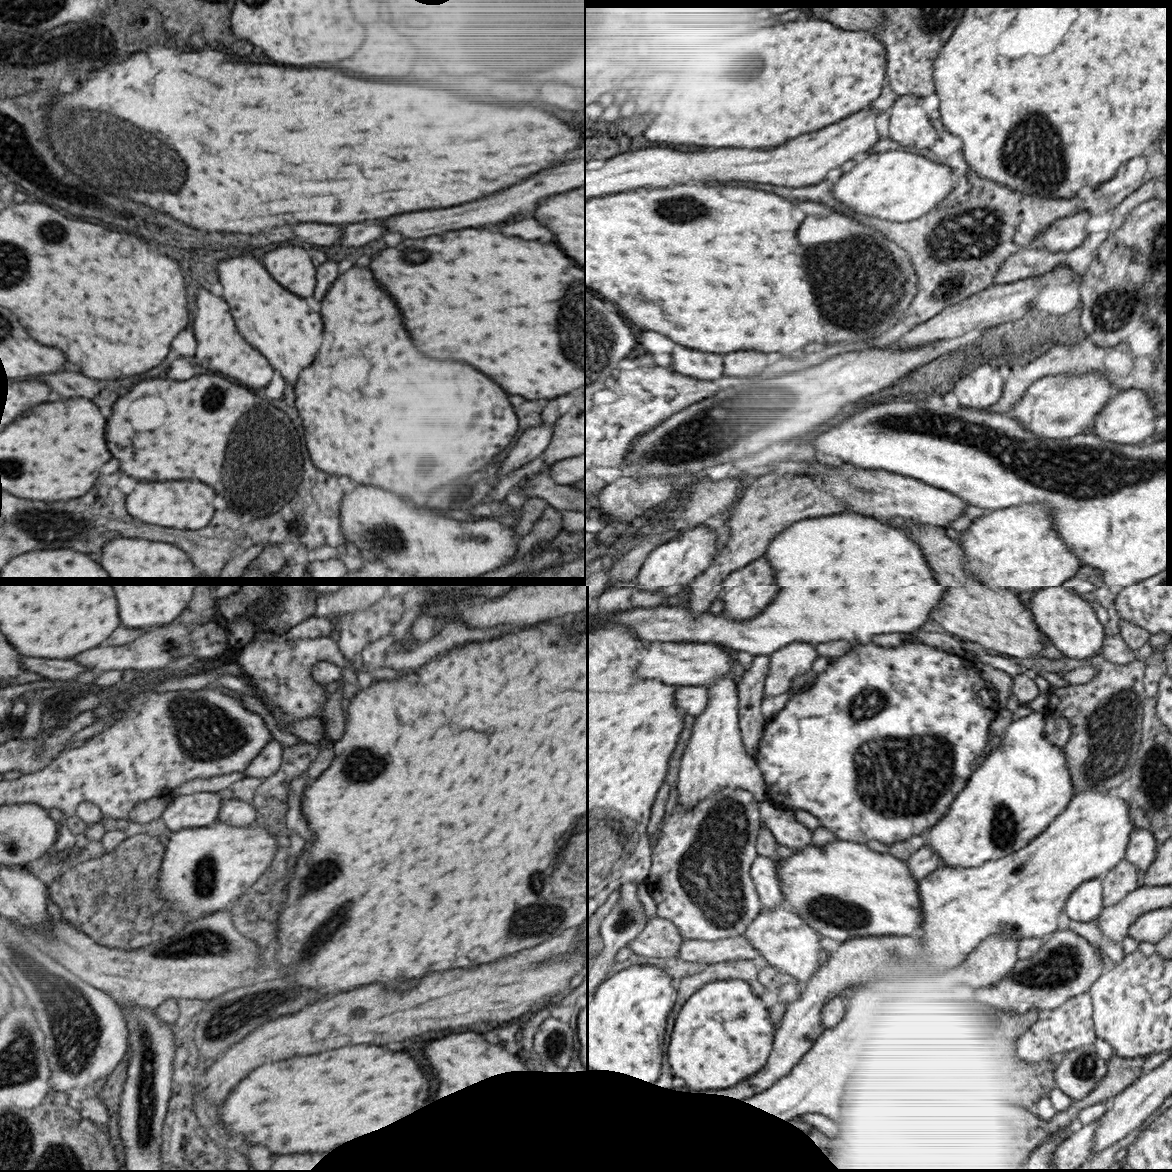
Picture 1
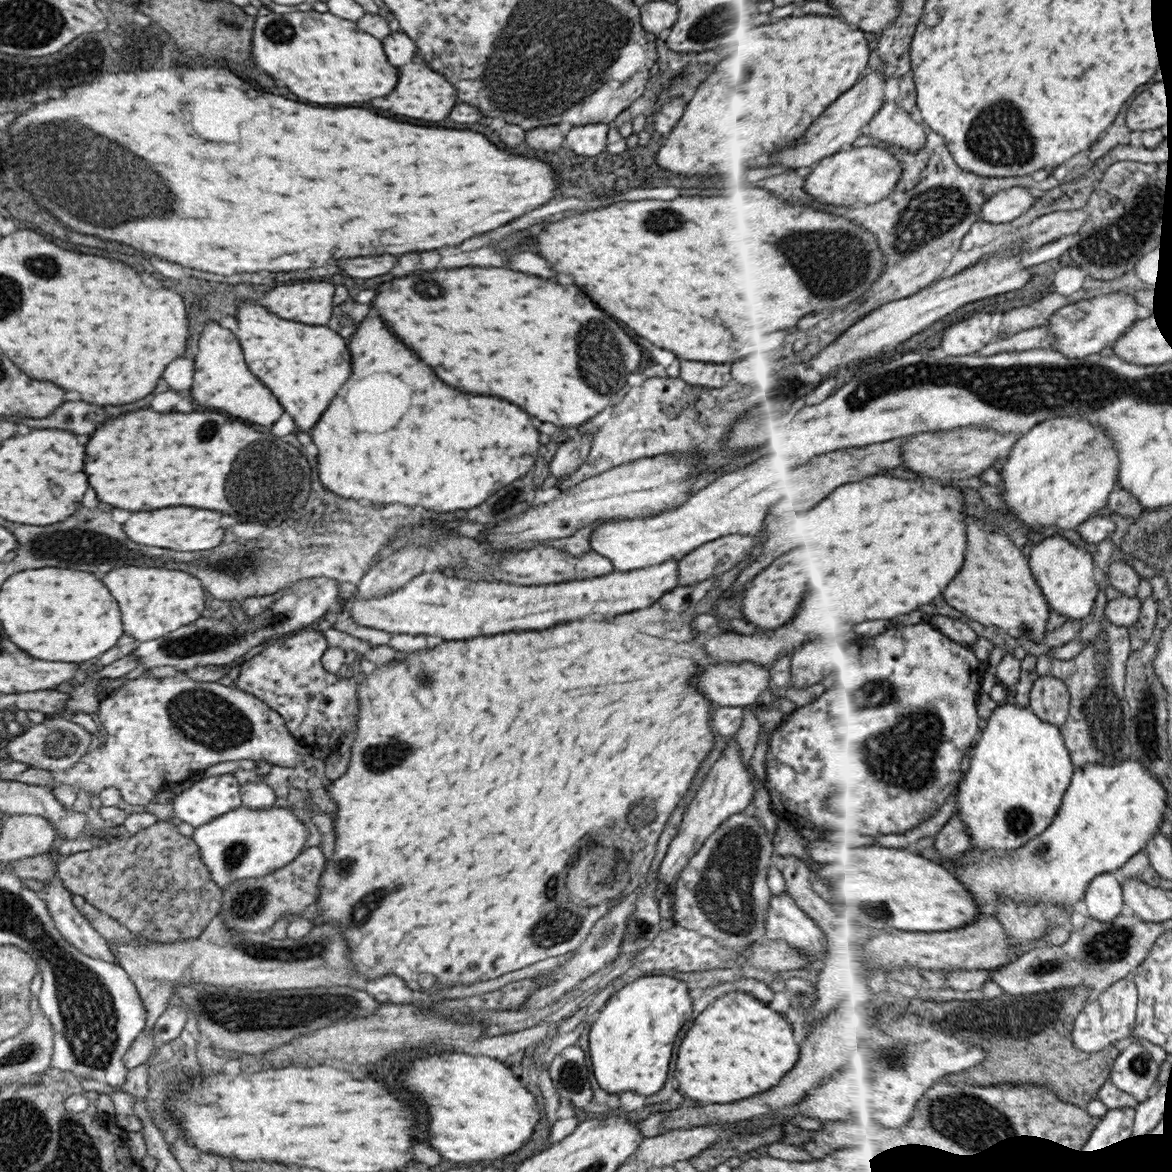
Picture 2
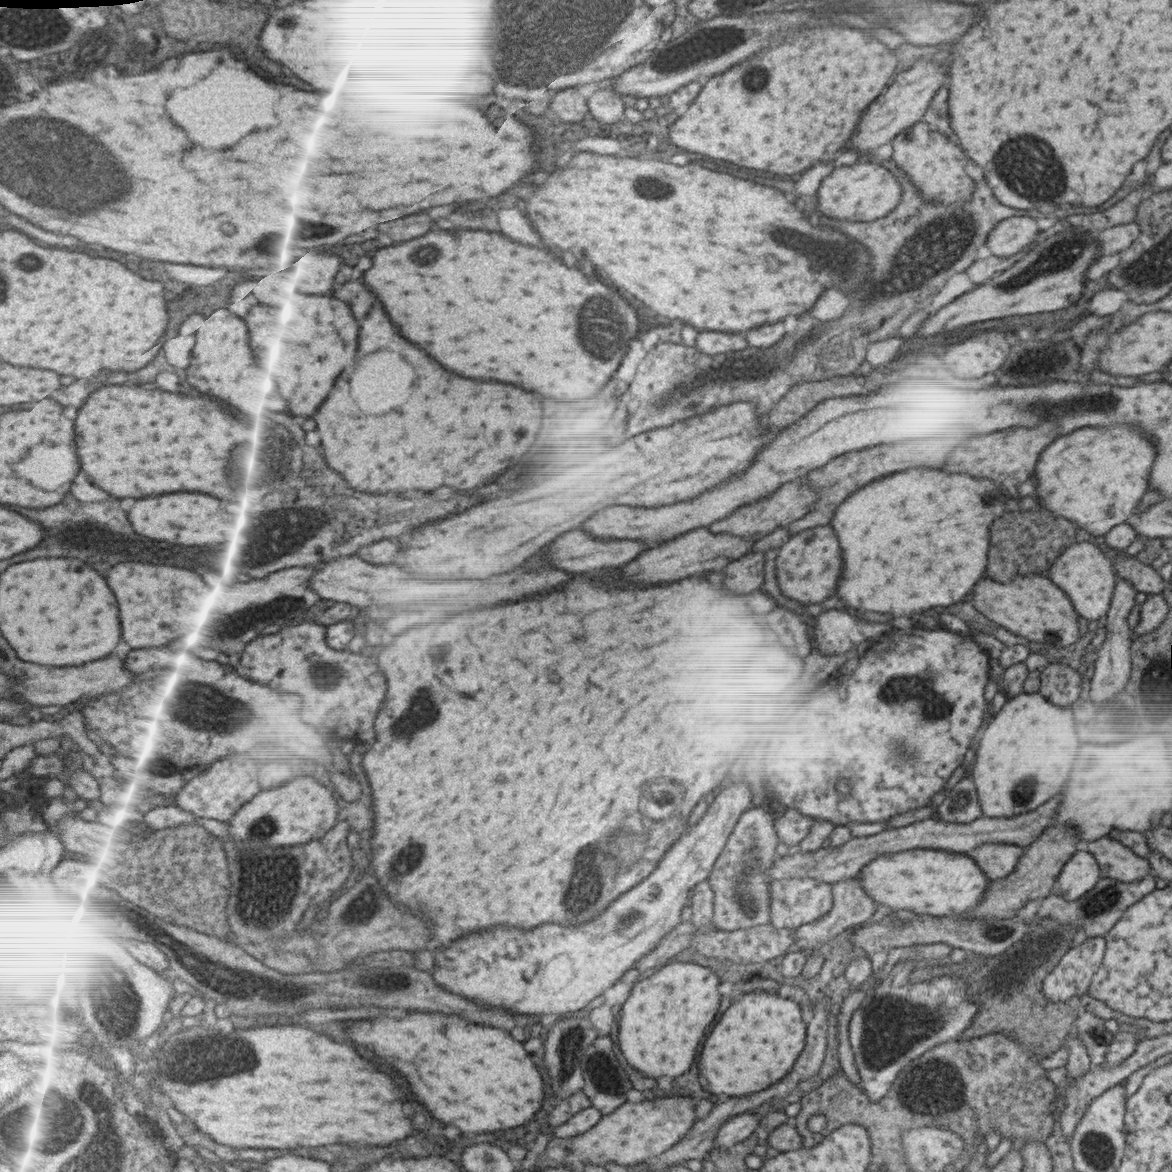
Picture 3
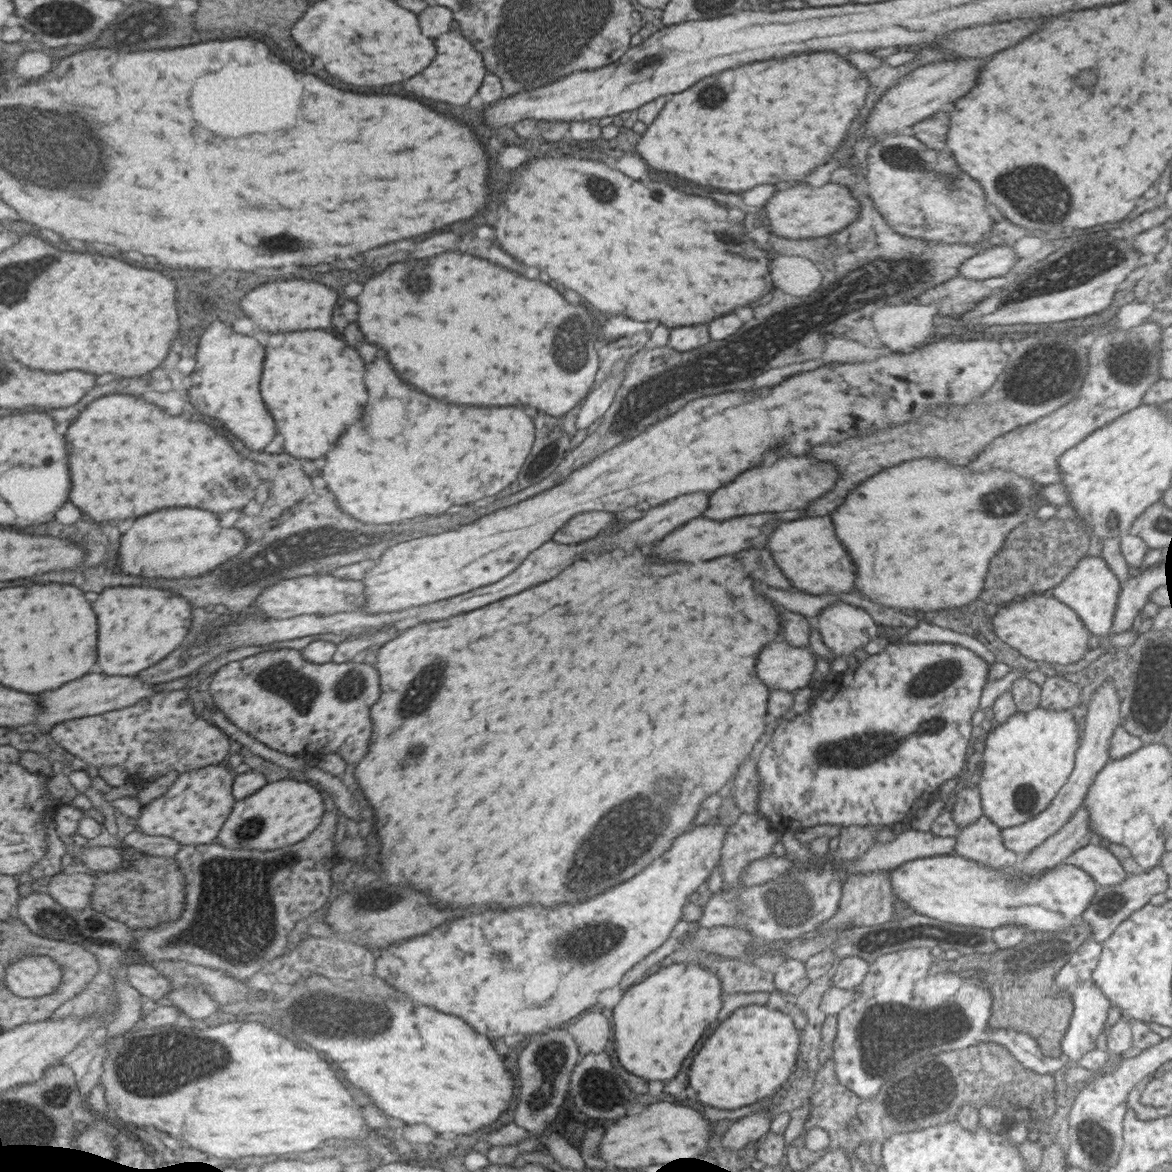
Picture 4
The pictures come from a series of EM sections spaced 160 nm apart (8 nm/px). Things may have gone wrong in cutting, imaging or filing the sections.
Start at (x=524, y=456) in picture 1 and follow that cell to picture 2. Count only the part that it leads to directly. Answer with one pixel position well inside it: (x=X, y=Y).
(x=571, y=454)

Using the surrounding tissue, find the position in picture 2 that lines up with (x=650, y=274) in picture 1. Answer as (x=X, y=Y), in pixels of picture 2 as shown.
(x=660, y=290)

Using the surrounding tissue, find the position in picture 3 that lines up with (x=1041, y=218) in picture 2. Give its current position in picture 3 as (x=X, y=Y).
(x=1068, y=242)

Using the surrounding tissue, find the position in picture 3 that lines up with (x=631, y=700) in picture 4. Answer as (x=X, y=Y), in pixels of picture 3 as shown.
(x=637, y=713)

